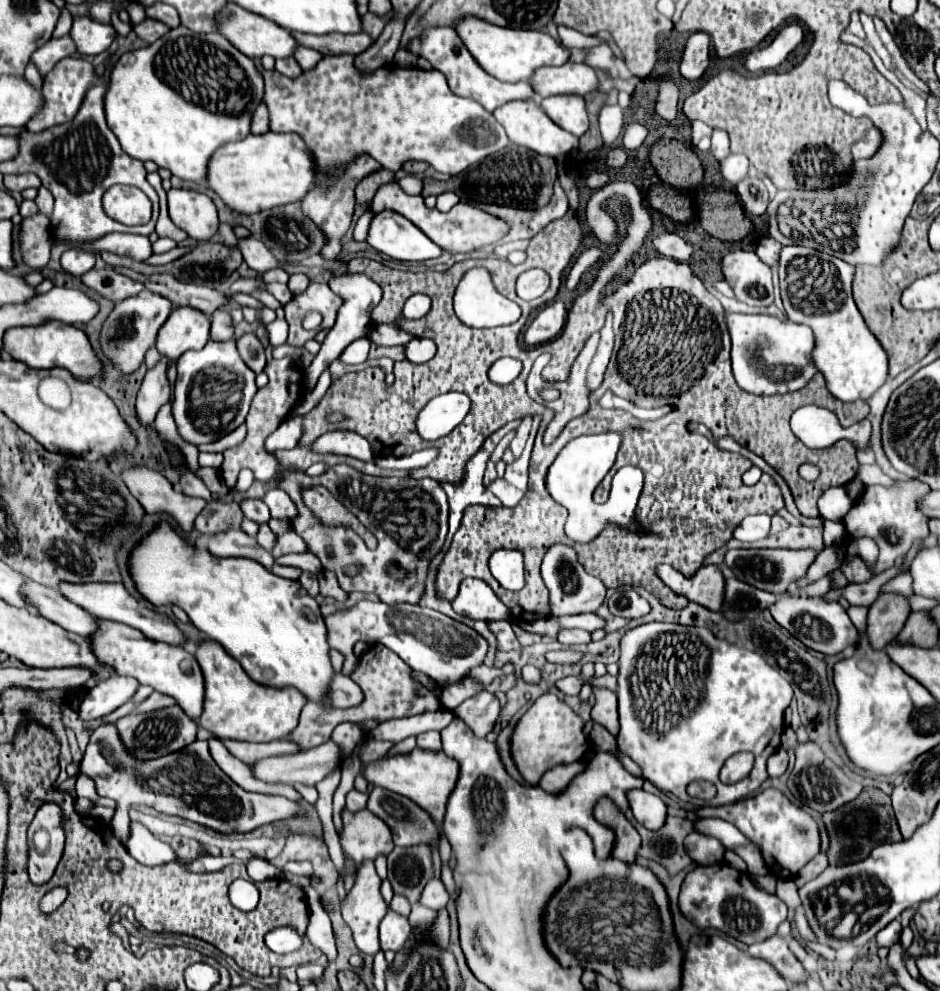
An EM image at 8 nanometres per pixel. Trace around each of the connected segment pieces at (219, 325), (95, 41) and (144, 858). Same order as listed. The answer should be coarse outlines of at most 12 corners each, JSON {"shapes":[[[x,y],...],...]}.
{"shapes":[[[223,309],[211,315],[211,339],[233,337],[231,315]],[[73,17],[69,31],[77,53],[99,55],[115,39],[111,25]],[[131,821],[125,847],[131,857],[147,867],[175,859],[167,843],[149,829]]]}

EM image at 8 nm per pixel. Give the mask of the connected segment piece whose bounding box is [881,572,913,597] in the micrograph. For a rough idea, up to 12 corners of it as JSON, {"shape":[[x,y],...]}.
{"shape":[[909,572],[885,583],[881,591],[897,591],[905,597],[913,593]]}

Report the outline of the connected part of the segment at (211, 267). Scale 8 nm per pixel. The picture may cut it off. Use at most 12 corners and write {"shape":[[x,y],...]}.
{"shape":[[201,243],[181,259],[151,267],[101,253],[109,267],[143,275],[171,273],[183,283],[215,287],[241,265],[237,249]]}

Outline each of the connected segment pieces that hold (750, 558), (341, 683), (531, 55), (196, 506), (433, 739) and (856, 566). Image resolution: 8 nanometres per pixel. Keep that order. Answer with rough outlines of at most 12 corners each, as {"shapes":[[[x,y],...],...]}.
{"shapes":[[[729,549],[741,581],[785,593],[819,551]],[[337,673],[329,683],[329,705],[347,709],[363,693],[353,679]],[[467,15],[453,29],[501,81],[527,81],[569,51],[549,33]],[[145,465],[121,471],[147,513],[167,513],[189,533],[205,499],[173,489]],[[437,731],[417,735],[417,747],[441,751],[441,735]],[[847,557],[841,571],[851,583],[871,579],[859,557]]]}

